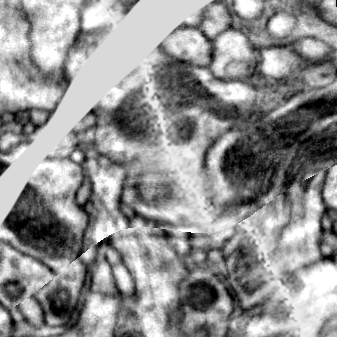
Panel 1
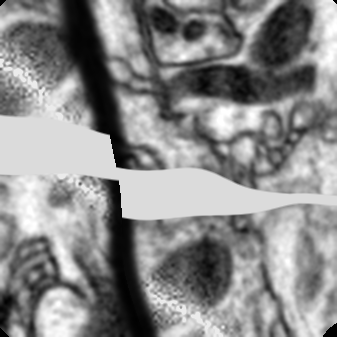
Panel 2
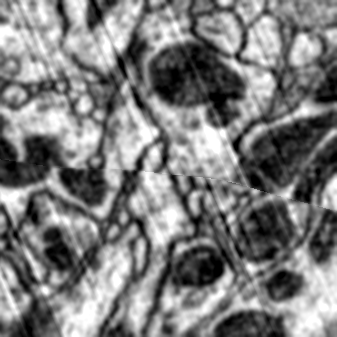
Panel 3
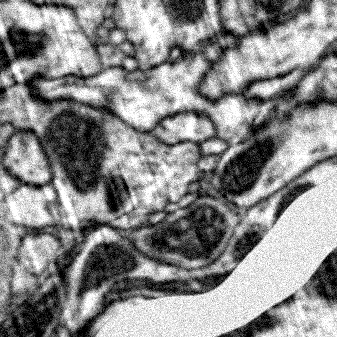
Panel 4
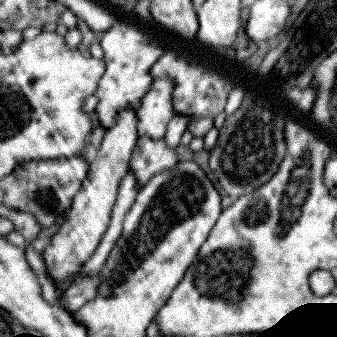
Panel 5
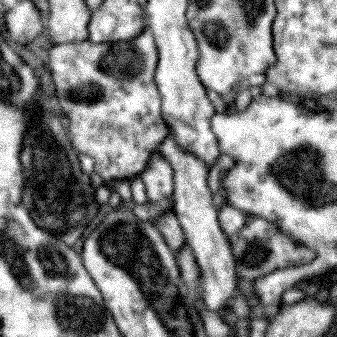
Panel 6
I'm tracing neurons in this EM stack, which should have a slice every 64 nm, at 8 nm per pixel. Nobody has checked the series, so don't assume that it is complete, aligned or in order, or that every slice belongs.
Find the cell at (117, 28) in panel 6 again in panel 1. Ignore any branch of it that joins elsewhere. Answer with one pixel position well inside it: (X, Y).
(190, 45)

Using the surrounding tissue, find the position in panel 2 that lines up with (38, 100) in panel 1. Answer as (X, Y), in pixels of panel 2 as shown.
(272, 180)

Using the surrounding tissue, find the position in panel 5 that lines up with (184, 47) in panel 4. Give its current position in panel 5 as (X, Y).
(94, 117)

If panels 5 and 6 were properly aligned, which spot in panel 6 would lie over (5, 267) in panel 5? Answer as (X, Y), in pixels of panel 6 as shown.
(293, 321)

